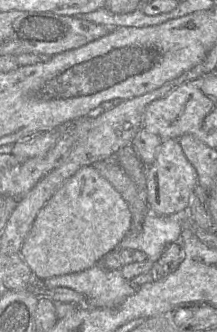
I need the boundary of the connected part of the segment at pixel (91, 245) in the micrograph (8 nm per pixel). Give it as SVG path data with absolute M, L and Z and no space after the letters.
M83 166L64 182L40 210L20 254L31 271L42 280L84 271L99 263L127 235L131 230L131 214L129 204L96 167Z

